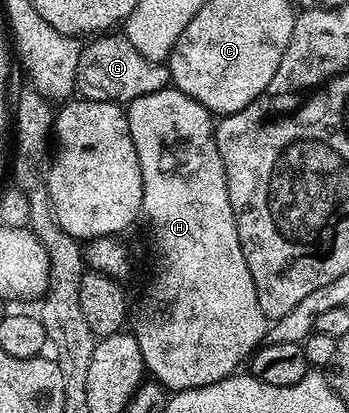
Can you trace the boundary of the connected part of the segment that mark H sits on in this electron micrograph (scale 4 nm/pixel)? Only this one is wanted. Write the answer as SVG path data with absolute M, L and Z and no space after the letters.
M167 87L154 91L153 94L142 95L127 102L126 112L130 123L130 135L134 139L134 147L138 151L138 163L142 167L142 207L143 220L148 220L148 229L152 232L152 241L156 244L156 274L152 277L152 290L140 310L135 310L131 322L131 332L138 339L138 351L142 351L144 368L150 374L151 380L163 385L165 390L179 391L182 389L197 389L210 383L218 383L222 379L233 376L240 364L247 362L252 354L260 348L268 336L270 322L264 316L258 303L258 291L254 287L254 279L250 275L250 267L246 267L246 255L242 255L242 243L238 239L238 227L234 219L234 211L230 207L230 195L226 187L226 171L222 167L222 155L218 155L216 135L214 132L214 117L202 103L190 99L182 90Z

